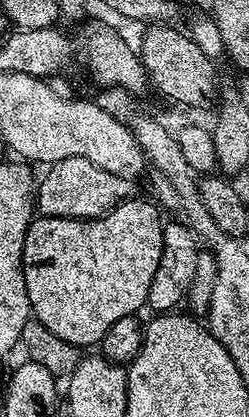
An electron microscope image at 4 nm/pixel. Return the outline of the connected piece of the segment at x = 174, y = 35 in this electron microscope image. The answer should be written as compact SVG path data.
M154 23L142 37L140 56L149 84L153 88L155 85L168 100L175 101L178 105L202 105L210 100L213 102L219 92L218 81L214 78L215 62L206 57L200 47L196 47L189 32L182 30L181 33L174 27L170 23Z

